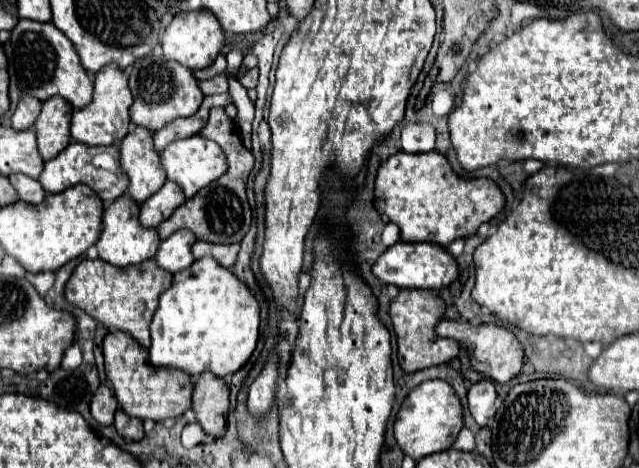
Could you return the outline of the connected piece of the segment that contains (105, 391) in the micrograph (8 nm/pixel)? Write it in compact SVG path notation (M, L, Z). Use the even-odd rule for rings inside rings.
M99 386L97 394L91 400L91 416L101 424L101 426L111 426L113 416L117 412L117 400L115 394L109 386Z

